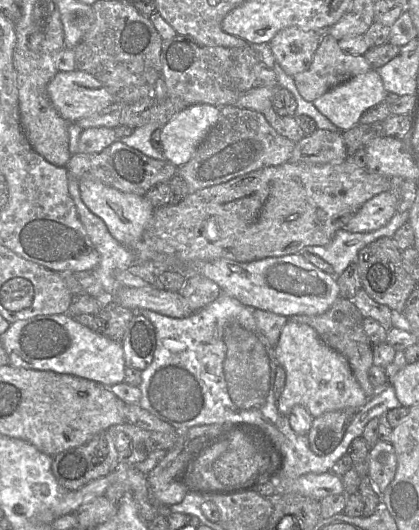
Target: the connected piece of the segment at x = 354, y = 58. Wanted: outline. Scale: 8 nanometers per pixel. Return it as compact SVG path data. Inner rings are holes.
M324 32L310 67L293 78L302 98L313 103L335 86L371 69L363 55L345 54L339 41Z

